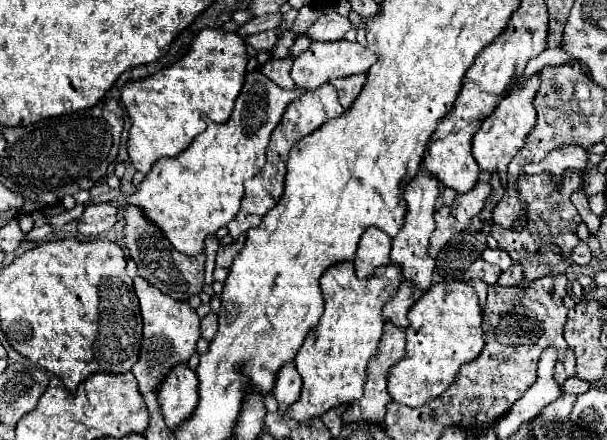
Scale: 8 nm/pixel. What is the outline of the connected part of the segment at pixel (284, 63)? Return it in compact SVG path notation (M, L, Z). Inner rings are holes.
M288 55L288 57L284 57L284 59L268 59L264 65L262 65L262 71L264 71L264 75L268 75L270 79L274 79L274 83L278 83L280 87L286 87L286 89L290 89L290 87L296 87L294 85L294 81L292 81L292 77L290 77L290 67L292 67L292 63L294 63L294 59Z

